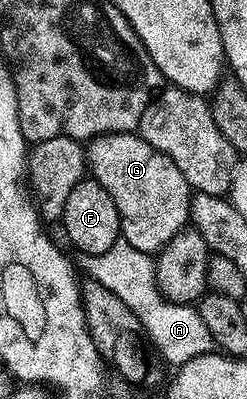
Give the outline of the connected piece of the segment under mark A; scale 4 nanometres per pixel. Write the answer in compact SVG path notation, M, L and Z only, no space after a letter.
M119 240L111 244L107 252L84 255L83 261L92 281L103 284L107 292L115 292L115 296L119 296L119 300L123 300L123 304L127 304L135 316L139 316L139 324L143 324L145 337L149 339L152 349L159 358L161 353L162 360L170 362L170 367L176 368L187 364L187 360L214 353L211 332L207 332L207 324L203 324L196 305L172 302L157 287L157 264L150 255Z

